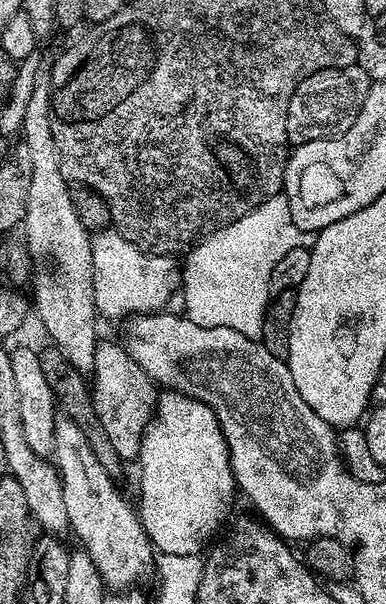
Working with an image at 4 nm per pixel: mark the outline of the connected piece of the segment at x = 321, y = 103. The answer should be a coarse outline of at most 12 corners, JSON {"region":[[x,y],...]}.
{"region":[[363,65],[314,72],[288,105],[292,144],[335,138],[368,95]]}

